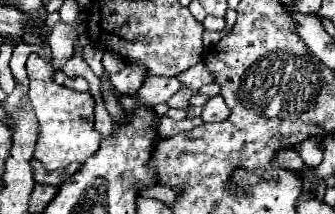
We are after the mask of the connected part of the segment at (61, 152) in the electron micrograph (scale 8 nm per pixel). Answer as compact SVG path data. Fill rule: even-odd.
M32 53L26 63L30 81L30 101L34 105L36 117L40 121L38 143L34 149L34 159L38 159L44 169L56 171L68 167L72 161L84 163L100 147L100 135L94 131L94 99L90 93L78 93L54 81L54 71L46 59Z

